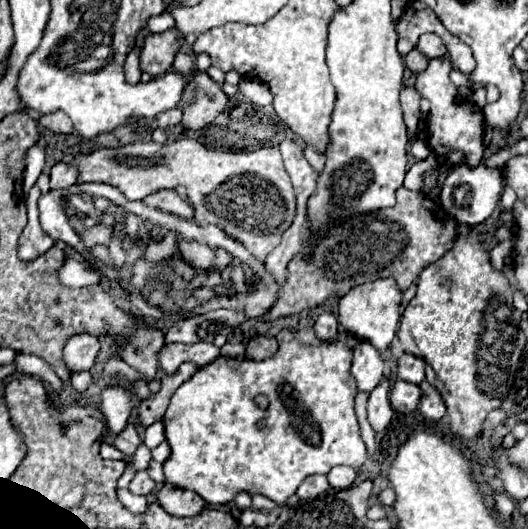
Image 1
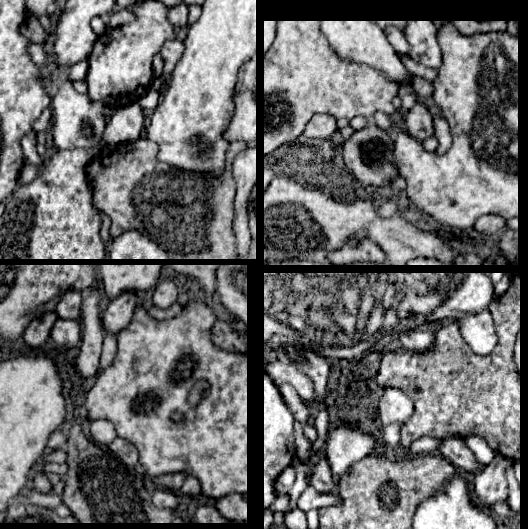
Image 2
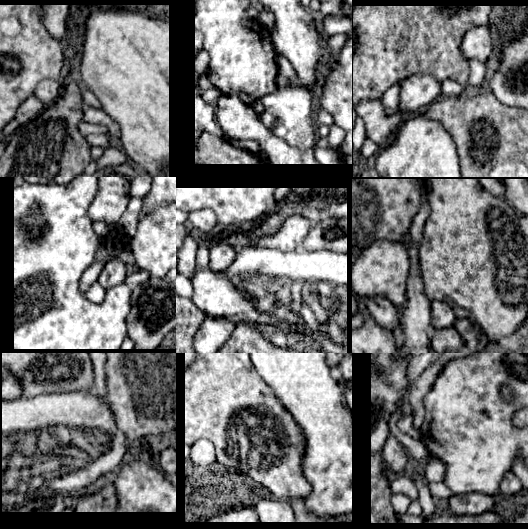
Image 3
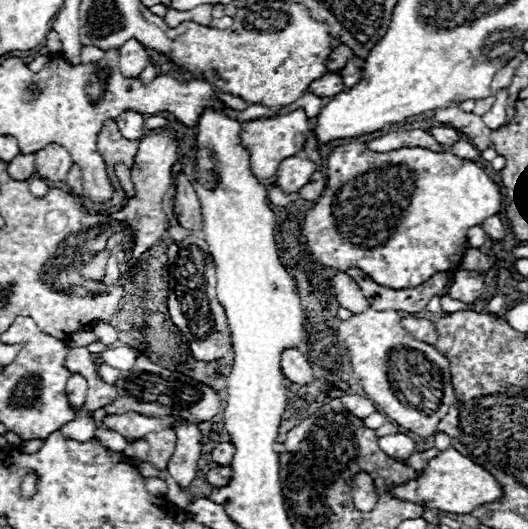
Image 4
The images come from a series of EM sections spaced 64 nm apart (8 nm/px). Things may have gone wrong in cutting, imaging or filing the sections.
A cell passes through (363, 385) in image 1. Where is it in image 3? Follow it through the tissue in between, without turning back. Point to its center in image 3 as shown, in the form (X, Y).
(387, 315)

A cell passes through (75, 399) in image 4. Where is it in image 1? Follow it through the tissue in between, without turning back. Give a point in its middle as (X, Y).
(159, 50)

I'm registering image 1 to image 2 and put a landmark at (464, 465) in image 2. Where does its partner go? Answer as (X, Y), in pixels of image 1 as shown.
(2, 376)

